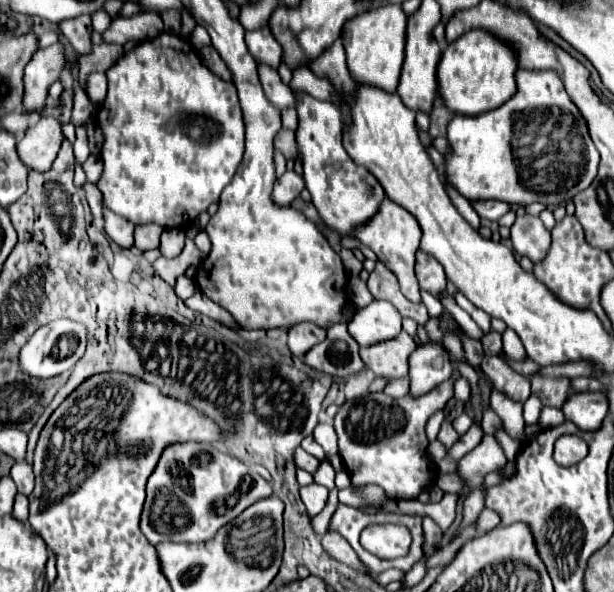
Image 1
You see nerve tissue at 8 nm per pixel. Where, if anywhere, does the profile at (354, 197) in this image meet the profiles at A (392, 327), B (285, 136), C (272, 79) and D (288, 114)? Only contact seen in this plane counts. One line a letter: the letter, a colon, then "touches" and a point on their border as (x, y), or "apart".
A: apart
B: touches (296, 144)
C: touches (295, 100)
D: touches (298, 119)

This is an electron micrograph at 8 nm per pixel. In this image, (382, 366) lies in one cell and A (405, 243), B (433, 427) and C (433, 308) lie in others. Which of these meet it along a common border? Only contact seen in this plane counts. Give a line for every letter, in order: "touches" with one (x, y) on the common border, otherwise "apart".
A: apart
B: apart
C: apart

